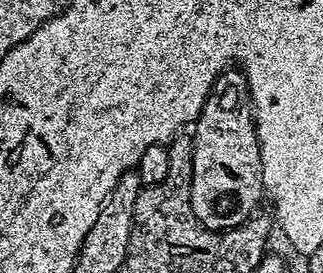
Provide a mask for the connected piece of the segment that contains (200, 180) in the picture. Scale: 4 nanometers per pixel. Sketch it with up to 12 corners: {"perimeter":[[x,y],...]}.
{"perimeter":[[246,78],[214,81],[193,122],[190,202],[239,229],[264,201]]}

